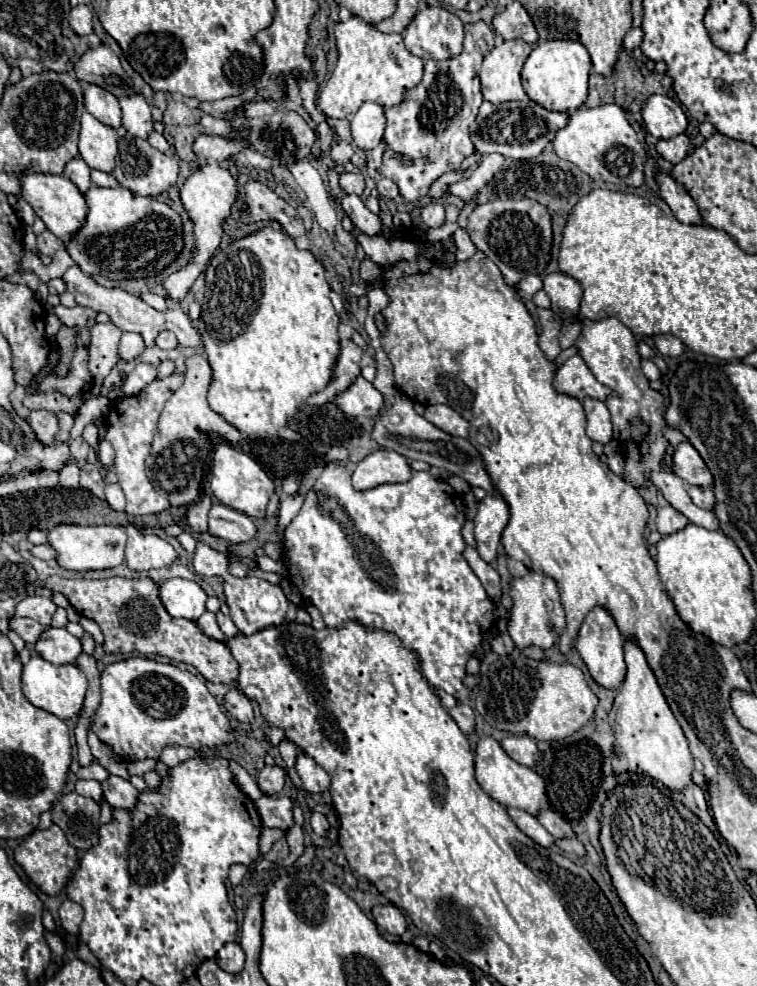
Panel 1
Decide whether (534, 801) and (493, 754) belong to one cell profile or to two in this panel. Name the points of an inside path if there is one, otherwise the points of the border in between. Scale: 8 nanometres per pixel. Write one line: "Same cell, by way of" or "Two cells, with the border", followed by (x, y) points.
Same cell, by way of (509, 779)

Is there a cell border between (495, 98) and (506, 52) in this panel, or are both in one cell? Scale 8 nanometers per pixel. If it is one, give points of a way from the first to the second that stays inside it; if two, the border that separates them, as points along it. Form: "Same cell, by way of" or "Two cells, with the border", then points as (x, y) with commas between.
Same cell, by way of (508, 76)

